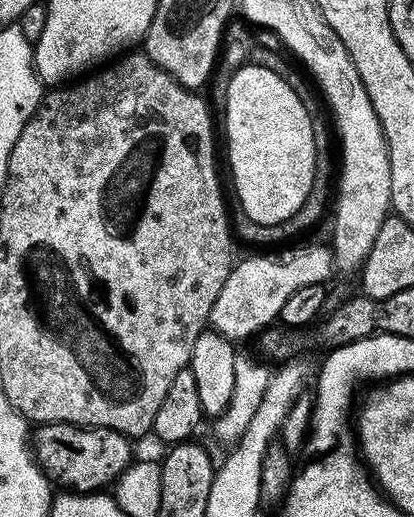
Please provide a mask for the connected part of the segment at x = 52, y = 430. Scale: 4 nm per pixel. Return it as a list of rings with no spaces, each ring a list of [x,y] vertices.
[[[43,424],[32,433],[35,459],[54,485],[77,494],[105,490],[134,459],[130,437],[110,428],[83,428],[75,424]]]

